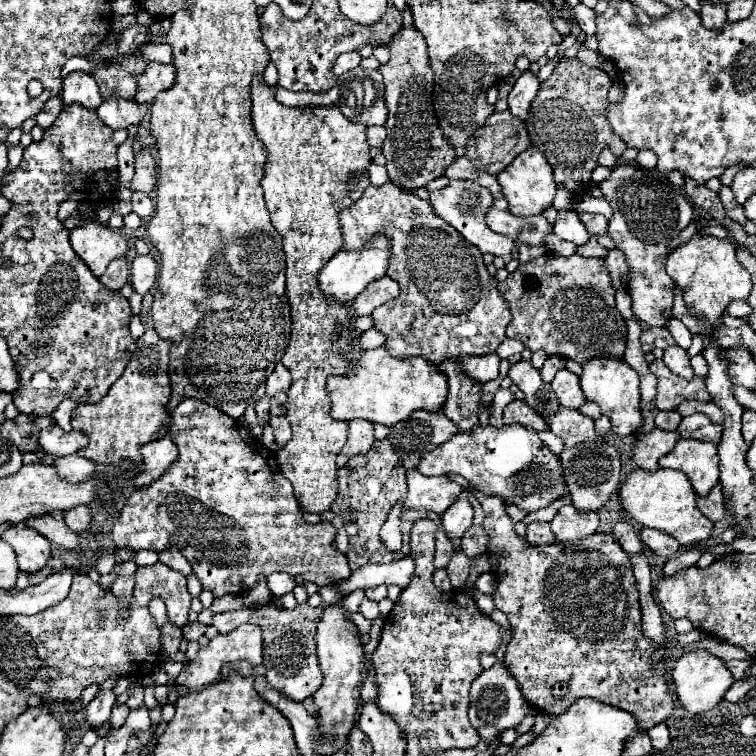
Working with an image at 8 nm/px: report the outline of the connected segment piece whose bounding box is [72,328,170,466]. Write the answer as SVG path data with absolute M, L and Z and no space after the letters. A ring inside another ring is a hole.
M148 328L142 338L138 338L138 352L128 362L124 374L110 386L108 394L96 402L78 404L72 412L72 428L88 434L88 446L78 454L92 462L118 466L122 458L140 462L140 446L168 434L170 414L166 404L170 400L170 380L168 380L168 350L170 342L158 346L160 336L154 328ZM144 350L150 350L150 358L142 358Z

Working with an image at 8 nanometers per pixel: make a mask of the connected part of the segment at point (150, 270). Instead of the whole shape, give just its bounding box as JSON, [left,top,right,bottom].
[130,256,158,294]

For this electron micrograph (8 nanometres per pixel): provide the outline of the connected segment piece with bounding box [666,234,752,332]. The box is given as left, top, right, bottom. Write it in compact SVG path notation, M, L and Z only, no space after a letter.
M696 234L690 242L672 250L666 260L666 272L684 292L688 312L692 312L692 316L696 316L698 320L708 322L710 332L720 326L730 302L746 300L752 288L748 270L744 270L744 266L740 266L736 258L736 246L730 240L720 240L712 236L700 238Z

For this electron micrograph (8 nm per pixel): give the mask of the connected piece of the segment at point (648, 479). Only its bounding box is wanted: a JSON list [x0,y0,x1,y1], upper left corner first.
[620,470,714,546]

